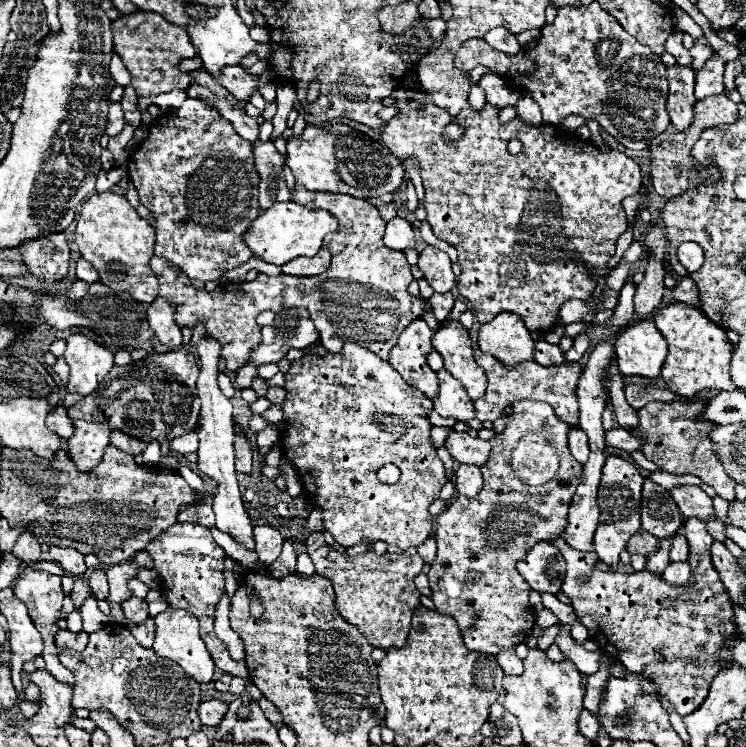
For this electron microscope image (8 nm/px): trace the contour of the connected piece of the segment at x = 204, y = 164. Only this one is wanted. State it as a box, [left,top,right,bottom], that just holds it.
[127,99,259,281]

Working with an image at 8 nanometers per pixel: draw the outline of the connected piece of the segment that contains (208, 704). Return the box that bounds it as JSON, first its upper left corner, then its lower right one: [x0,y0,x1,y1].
[199,699,229,725]

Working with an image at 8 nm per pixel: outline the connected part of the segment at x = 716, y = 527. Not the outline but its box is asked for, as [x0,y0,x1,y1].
[707,519,725,541]

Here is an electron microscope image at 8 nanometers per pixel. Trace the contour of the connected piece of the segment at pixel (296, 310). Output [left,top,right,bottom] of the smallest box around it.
[235,307,319,389]

